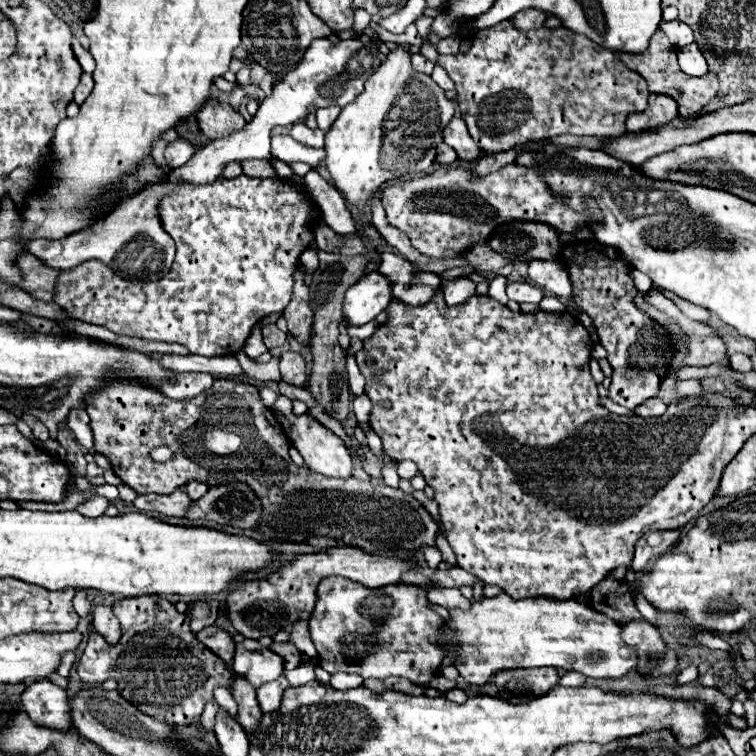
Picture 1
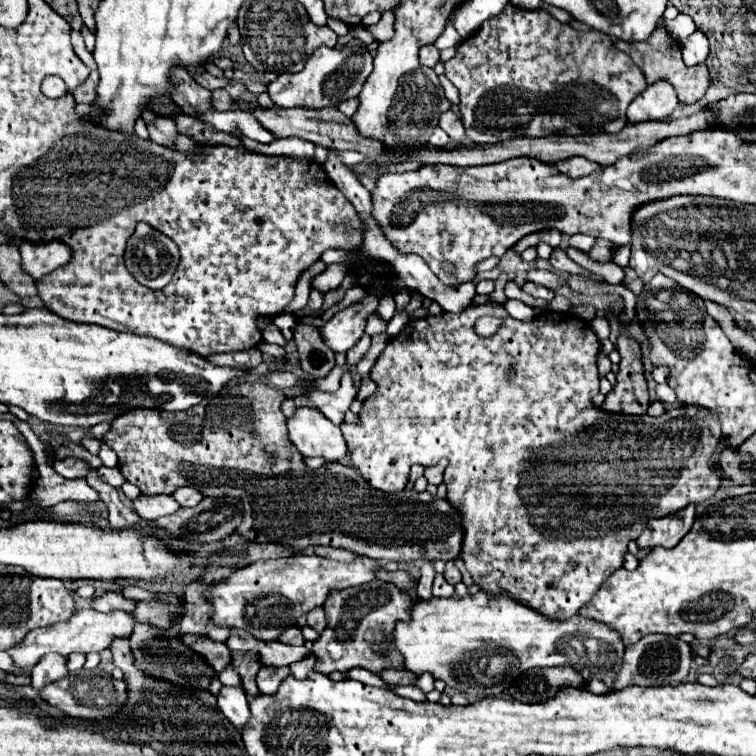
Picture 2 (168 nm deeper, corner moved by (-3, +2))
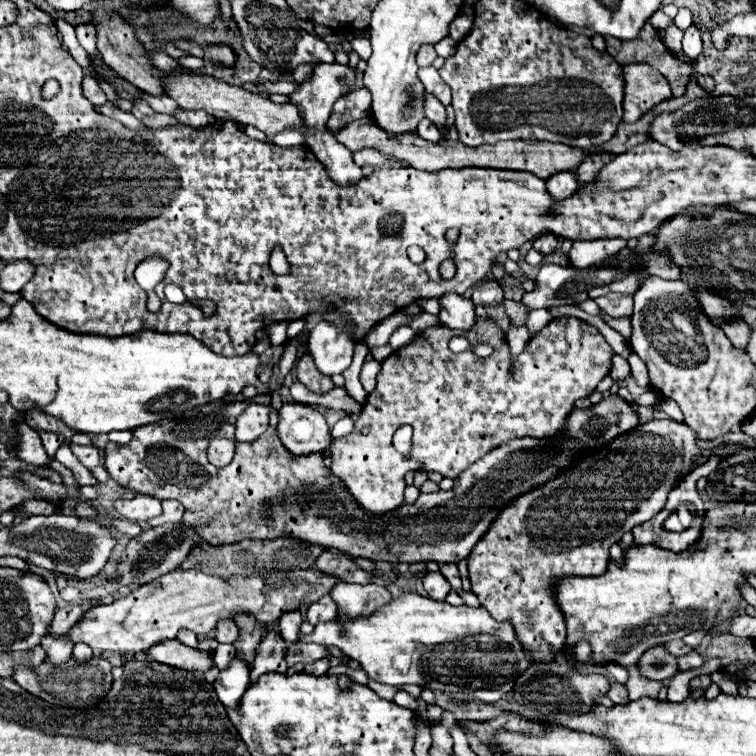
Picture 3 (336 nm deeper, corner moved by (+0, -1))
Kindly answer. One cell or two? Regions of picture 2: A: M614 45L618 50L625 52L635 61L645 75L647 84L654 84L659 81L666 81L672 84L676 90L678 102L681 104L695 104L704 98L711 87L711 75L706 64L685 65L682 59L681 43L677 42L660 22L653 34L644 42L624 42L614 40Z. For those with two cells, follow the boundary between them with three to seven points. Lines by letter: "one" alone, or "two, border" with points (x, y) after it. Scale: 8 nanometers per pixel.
A: one

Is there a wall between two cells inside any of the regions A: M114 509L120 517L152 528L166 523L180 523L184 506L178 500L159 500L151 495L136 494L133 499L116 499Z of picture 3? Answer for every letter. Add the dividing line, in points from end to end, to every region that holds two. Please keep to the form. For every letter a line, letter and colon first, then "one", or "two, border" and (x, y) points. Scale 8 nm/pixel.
A: two, border (161, 500), (161, 512), (144, 523)

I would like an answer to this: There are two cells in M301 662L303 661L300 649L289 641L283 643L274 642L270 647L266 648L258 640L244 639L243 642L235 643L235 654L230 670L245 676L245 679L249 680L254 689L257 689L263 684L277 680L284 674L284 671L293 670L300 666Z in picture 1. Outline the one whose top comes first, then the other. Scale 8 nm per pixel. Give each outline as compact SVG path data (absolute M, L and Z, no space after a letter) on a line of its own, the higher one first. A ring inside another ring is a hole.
M244 639L243 642L235 643L230 670L245 676L254 689L257 689L280 678L285 666L284 659L277 652L262 646L258 640Z
M289 641L283 643L274 642L269 648L272 652L277 652L281 659L284 659L285 671L293 670L303 662L300 649Z

